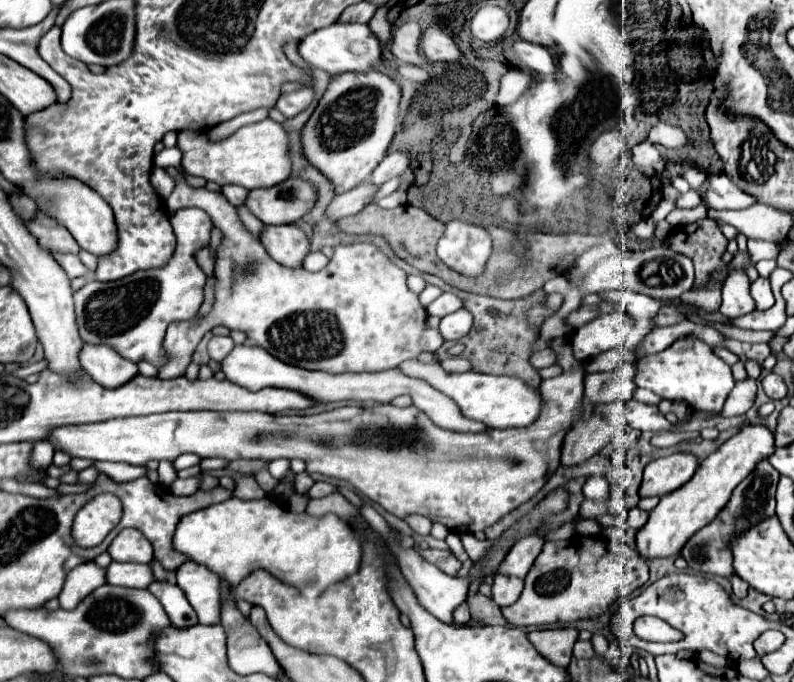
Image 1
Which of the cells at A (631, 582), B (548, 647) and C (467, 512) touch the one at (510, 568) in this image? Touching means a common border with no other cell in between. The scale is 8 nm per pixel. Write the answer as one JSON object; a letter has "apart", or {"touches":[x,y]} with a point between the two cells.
{"A":{"touches":[534,560]},"B":"apart","C":"apart"}

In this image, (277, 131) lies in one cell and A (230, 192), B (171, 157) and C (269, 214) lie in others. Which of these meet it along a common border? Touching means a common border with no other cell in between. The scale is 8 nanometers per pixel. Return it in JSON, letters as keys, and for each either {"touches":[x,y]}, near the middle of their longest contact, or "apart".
{"A":{"touches":[236,185]},"B":{"touches":[180,150]},"C":{"touches":[269,186]}}

